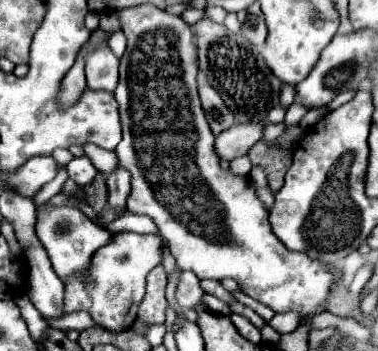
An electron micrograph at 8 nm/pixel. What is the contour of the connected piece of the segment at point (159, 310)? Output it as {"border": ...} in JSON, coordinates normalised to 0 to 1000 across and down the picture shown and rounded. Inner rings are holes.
{"border":[[[415,755],[399,783],[389,789],[389,835],[368,869],[362,909],[384,926],[426,926],[437,920],[437,812],[442,812],[442,783],[426,755]]]}

